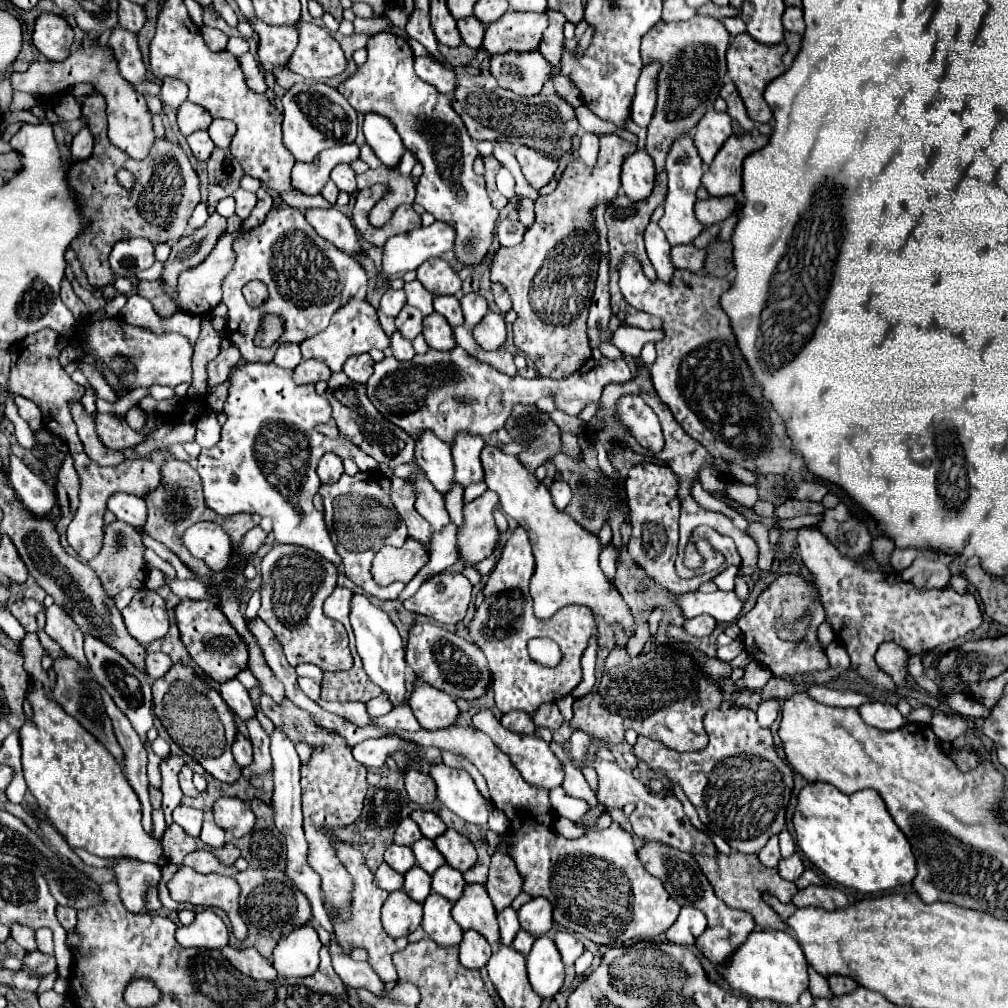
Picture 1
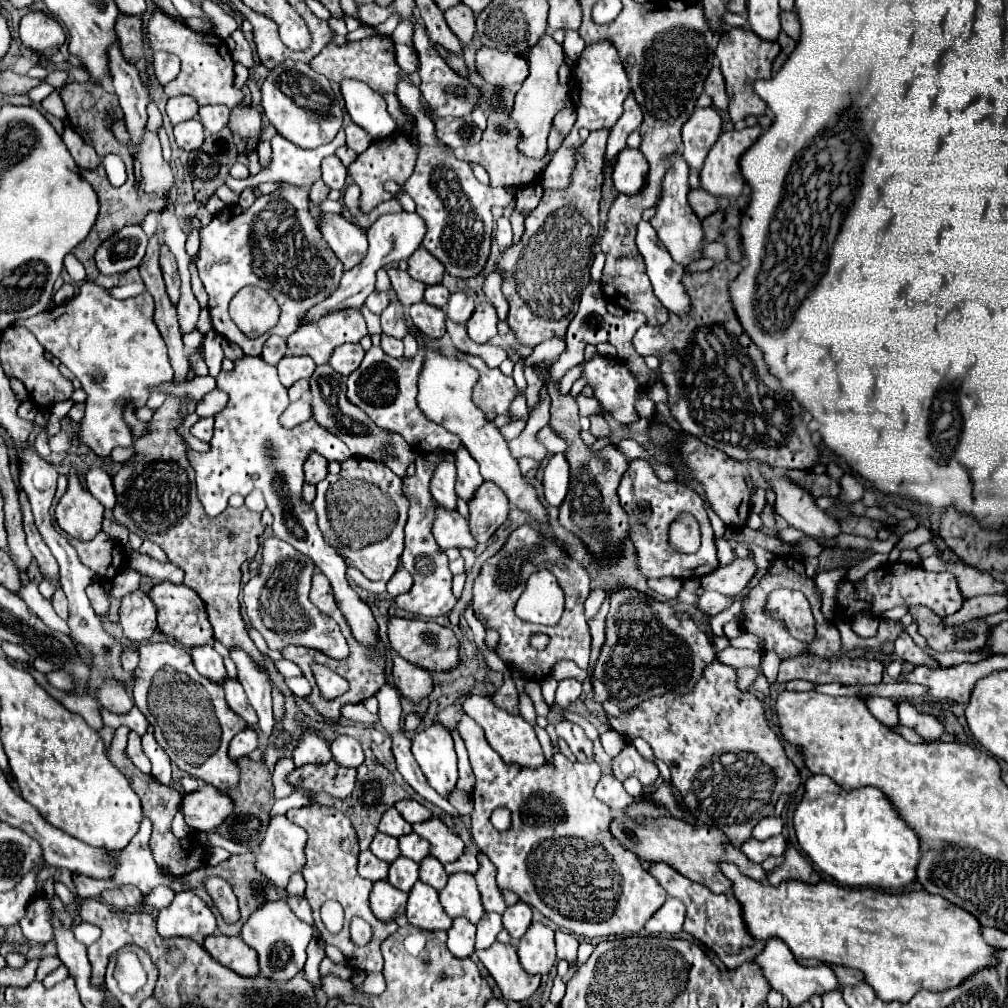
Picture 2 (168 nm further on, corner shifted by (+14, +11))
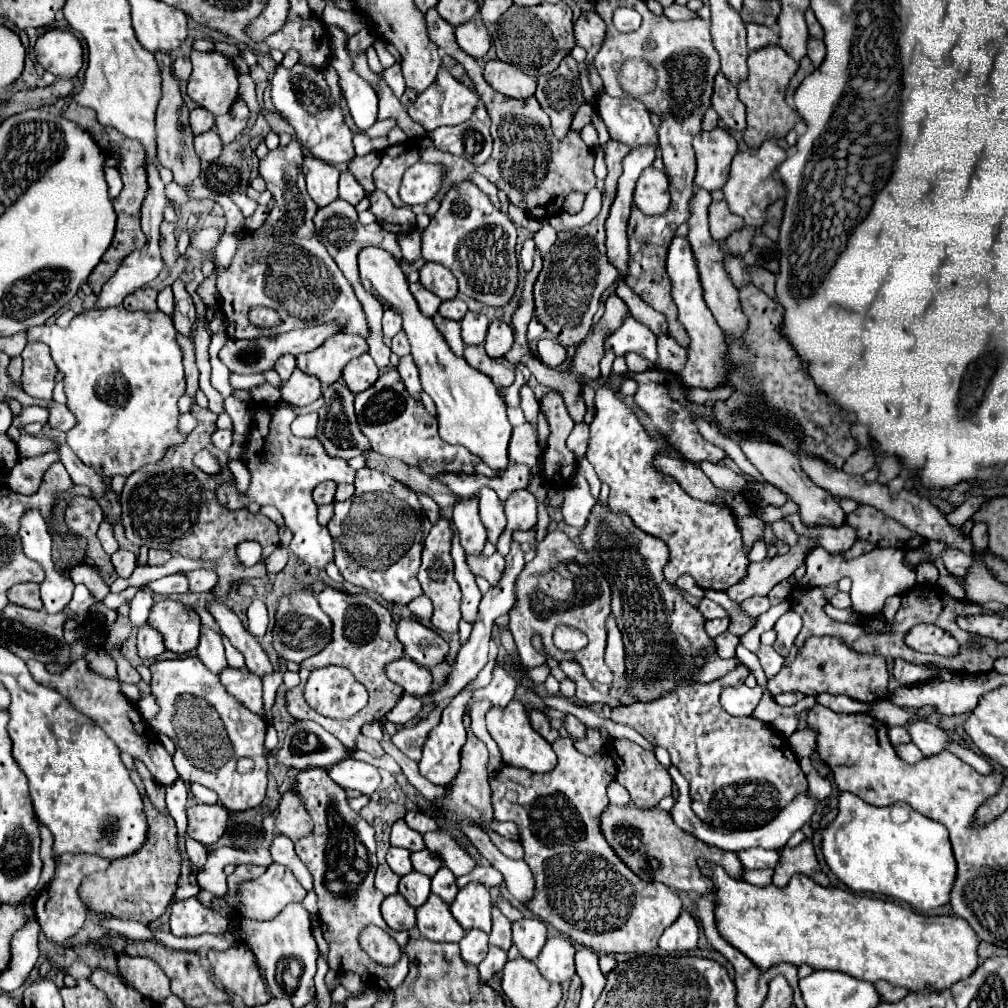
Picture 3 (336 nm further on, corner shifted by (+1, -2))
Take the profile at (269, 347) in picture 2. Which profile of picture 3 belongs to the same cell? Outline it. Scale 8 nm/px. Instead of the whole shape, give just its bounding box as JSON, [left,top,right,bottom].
[275,356,295,382]

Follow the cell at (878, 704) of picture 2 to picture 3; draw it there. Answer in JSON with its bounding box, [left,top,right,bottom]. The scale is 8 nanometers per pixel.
[909,720,953,756]

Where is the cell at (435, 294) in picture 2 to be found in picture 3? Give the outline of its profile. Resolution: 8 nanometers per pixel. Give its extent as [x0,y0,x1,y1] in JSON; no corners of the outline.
[439,298,467,322]

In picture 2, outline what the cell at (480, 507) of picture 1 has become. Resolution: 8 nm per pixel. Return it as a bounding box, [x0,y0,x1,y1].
[468,483,508,543]

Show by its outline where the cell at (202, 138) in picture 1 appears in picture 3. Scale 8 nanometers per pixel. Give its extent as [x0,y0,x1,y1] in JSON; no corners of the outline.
[195,130,223,160]

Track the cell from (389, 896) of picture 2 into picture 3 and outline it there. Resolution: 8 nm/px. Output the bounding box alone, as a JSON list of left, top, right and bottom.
[381,894,415,930]

